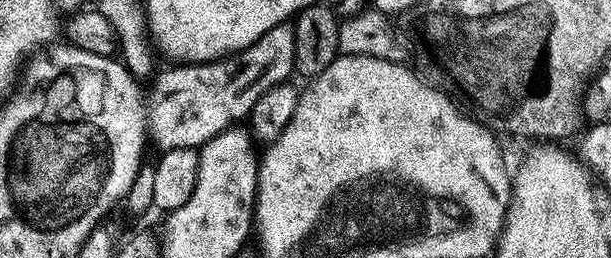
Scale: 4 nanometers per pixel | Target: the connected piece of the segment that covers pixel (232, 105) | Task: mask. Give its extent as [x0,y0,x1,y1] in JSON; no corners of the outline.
[153,23,296,153]

